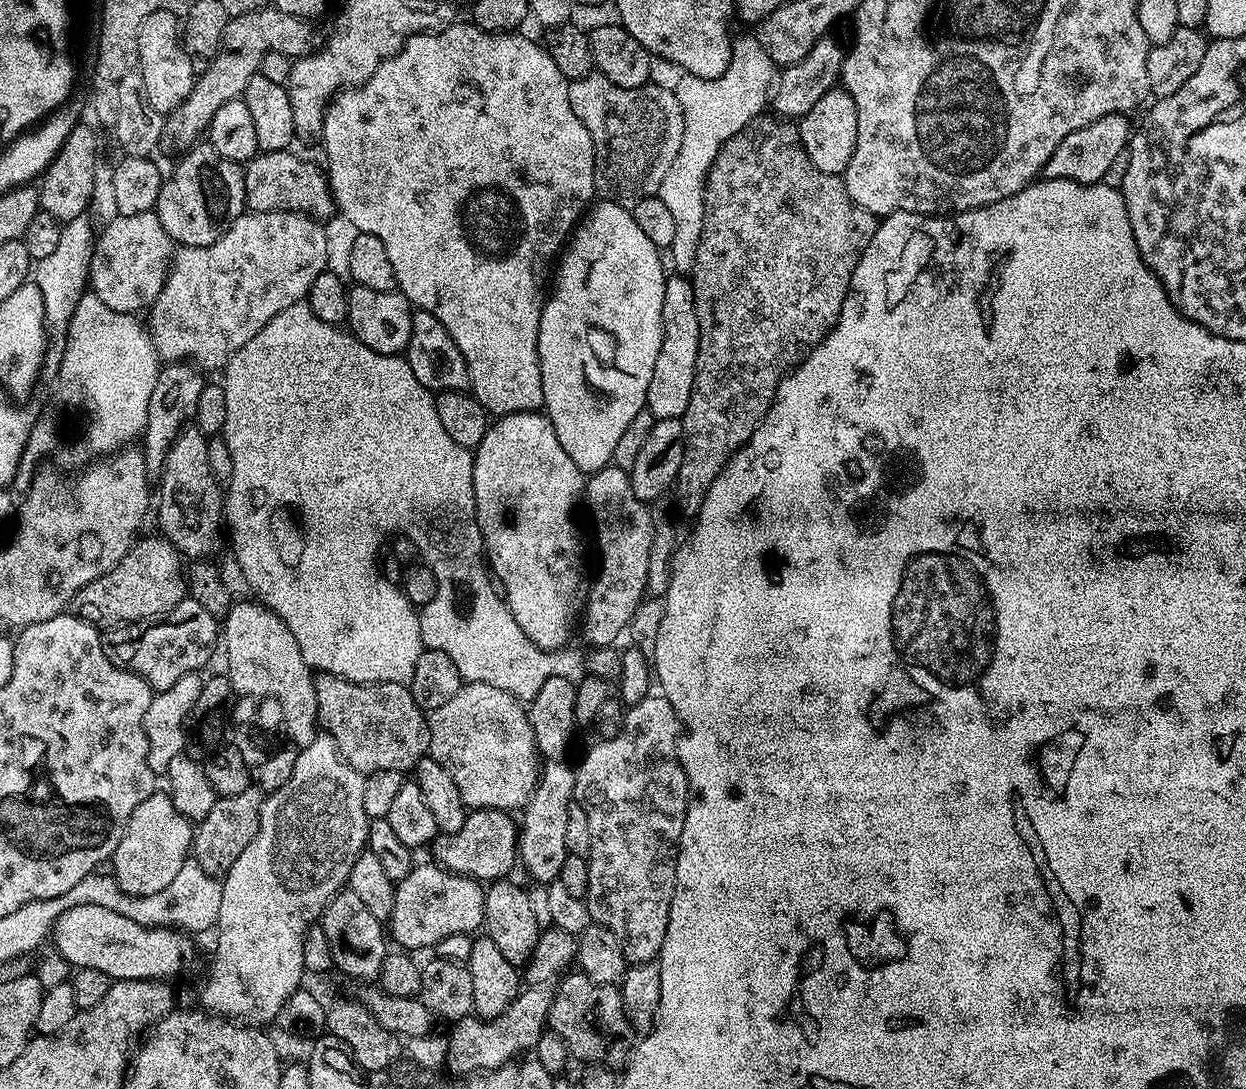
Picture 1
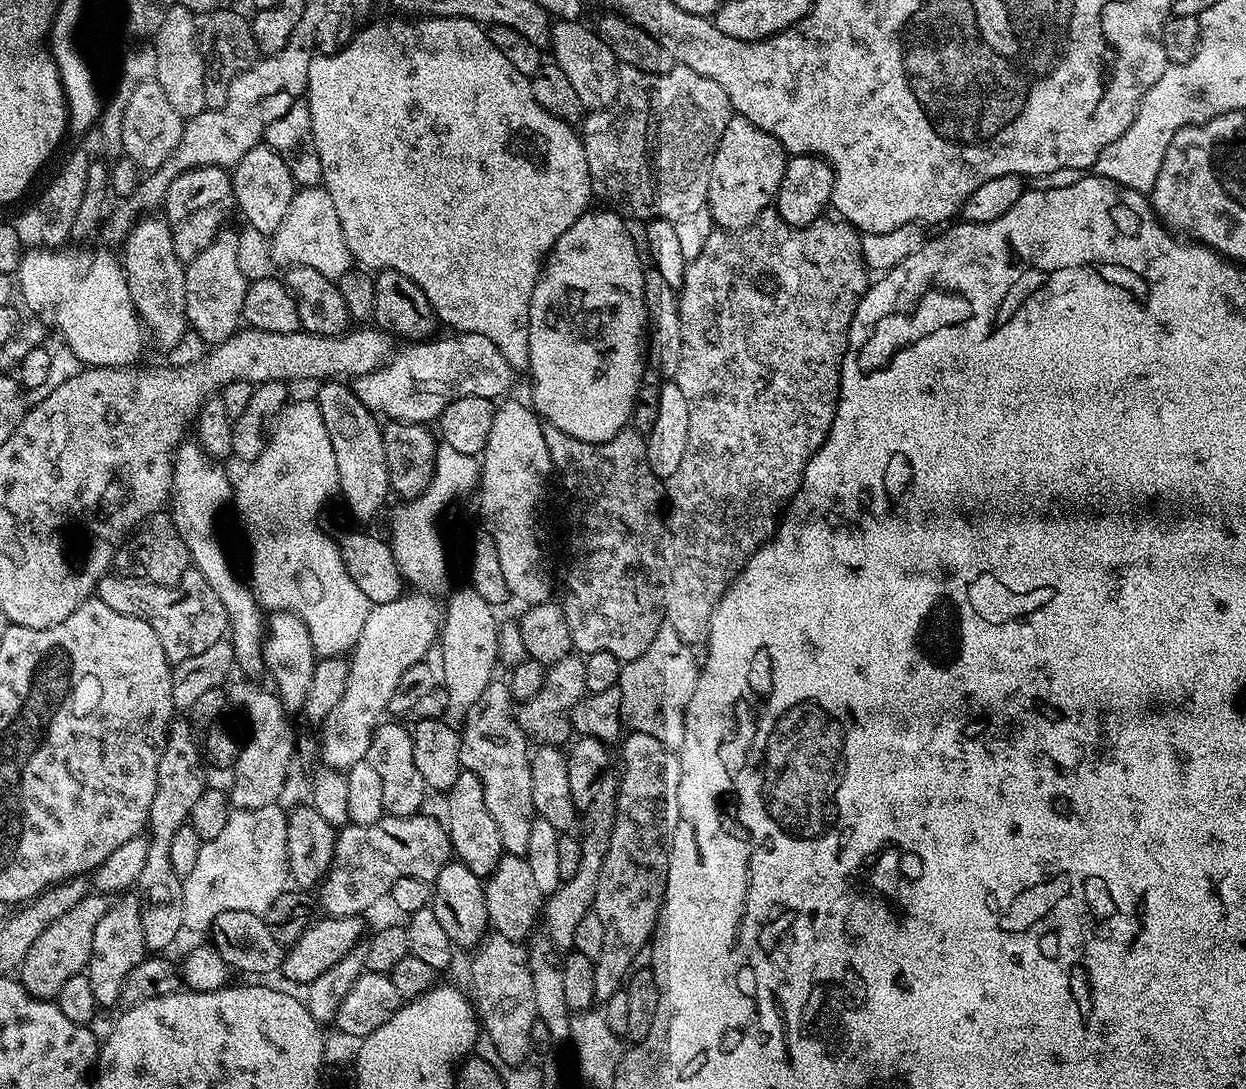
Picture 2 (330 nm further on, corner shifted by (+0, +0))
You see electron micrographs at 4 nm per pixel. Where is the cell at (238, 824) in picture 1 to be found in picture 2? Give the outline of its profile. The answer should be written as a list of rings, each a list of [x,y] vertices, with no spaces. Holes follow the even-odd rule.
[[[248,688],[244,696],[235,697],[234,704],[248,711],[252,720],[264,720],[260,728],[252,732],[248,745],[242,747],[236,753],[236,763],[230,769],[232,775],[232,788],[230,787],[230,804],[233,809],[261,808],[277,803],[284,792],[284,783],[288,780],[288,771],[292,768],[292,756],[294,757],[294,735],[288,726],[289,713],[283,707],[271,708],[273,697],[259,692],[256,688]]]

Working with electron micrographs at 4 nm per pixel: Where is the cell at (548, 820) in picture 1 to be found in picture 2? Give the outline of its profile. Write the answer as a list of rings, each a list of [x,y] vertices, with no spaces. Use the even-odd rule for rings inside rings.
[[[580,654],[568,655],[547,669],[538,694],[515,709],[517,724],[529,741],[537,740],[535,743],[540,746],[564,746],[569,743],[573,735],[572,711],[586,695],[585,678],[584,656]]]

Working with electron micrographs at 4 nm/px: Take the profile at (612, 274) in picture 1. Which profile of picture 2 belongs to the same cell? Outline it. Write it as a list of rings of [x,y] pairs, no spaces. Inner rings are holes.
[[[589,210],[579,216],[570,227],[561,234],[552,251],[546,257],[546,263],[536,285],[530,302],[530,314],[528,315],[528,337],[530,338],[530,354],[528,355],[527,371],[532,372],[532,400],[535,411],[547,423],[558,426],[566,434],[578,438],[582,442],[594,442],[601,444],[610,438],[614,438],[622,429],[629,427],[632,418],[632,407],[636,392],[642,383],[640,367],[646,364],[642,353],[646,348],[646,313],[644,311],[644,268],[640,264],[640,256],[636,253],[636,244],[628,233],[628,228],[612,212],[595,212]]]

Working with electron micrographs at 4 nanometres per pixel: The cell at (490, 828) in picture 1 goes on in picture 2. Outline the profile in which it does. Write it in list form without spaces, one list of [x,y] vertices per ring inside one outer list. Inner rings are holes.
[[[387,814],[370,826],[358,826],[354,823],[349,823],[347,826],[341,827],[336,834],[336,845],[334,846],[334,856],[328,867],[328,873],[325,874],[323,880],[318,885],[320,891],[320,900],[318,896],[318,904],[325,909],[323,910],[329,916],[360,916],[364,911],[371,906],[372,900],[376,900],[379,896],[387,897],[391,893],[394,882],[398,882],[398,878],[422,878],[429,882],[435,881],[436,875],[442,870],[442,866],[446,866],[453,859],[452,843],[448,837],[447,827],[443,823],[440,824],[432,816],[424,816],[425,814],[417,814],[415,816],[389,816]]]

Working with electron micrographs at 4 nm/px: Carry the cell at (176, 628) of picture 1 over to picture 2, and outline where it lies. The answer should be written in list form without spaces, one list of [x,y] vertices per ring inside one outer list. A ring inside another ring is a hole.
[[[116,576],[113,580],[105,579],[102,584],[102,598],[106,606],[118,610],[118,614],[142,618],[147,622],[158,634],[162,642],[162,650],[166,650],[169,664],[175,666],[186,662],[186,658],[194,658],[194,654],[203,654],[209,646],[214,646],[214,642],[225,639],[228,632],[226,610],[220,612],[220,608],[212,608],[212,612],[208,612],[208,624],[204,624],[204,632],[192,632],[196,624],[188,624],[188,620],[184,620],[184,624],[168,624],[168,620],[160,620],[160,608],[152,604],[152,596],[156,596],[156,588],[144,588],[147,582],[148,580],[144,578],[127,580],[124,576]]]

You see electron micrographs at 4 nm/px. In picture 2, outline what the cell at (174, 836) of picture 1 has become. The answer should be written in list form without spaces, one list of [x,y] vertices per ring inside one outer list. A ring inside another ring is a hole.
[[[117,895],[109,903],[106,914],[98,922],[98,926],[94,926],[94,942],[86,975],[90,987],[94,989],[97,1005],[112,1003],[115,1005],[120,999],[122,982],[126,980],[126,974],[130,974],[130,970],[134,970],[134,966],[138,966],[138,962],[142,962],[145,958],[144,927],[140,910],[139,895]]]

